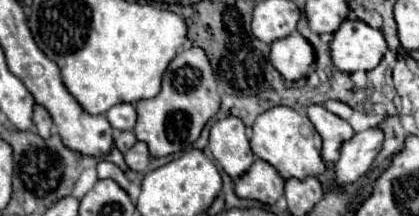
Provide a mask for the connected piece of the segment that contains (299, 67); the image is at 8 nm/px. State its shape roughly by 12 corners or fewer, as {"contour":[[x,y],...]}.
{"contour":[[300,33],[270,45],[270,61],[286,81],[298,81],[314,63]]}

